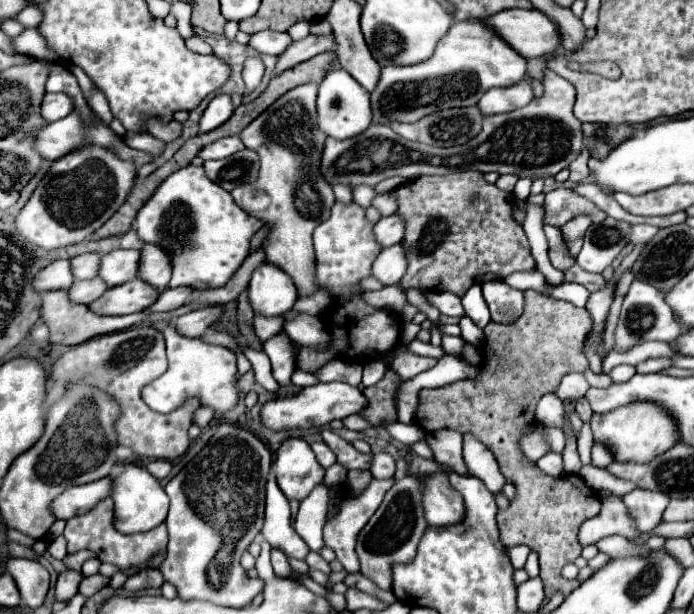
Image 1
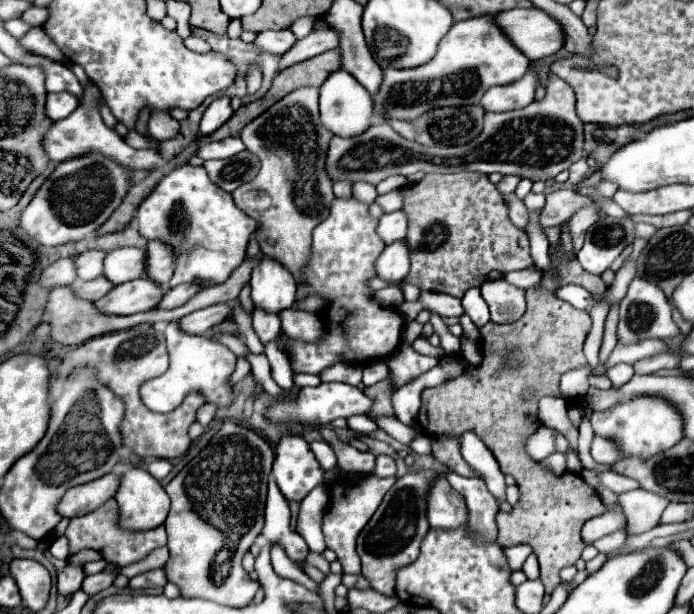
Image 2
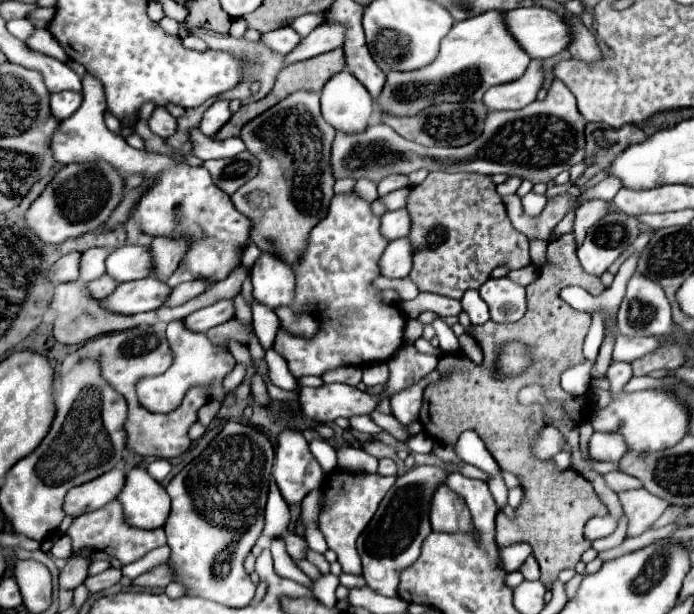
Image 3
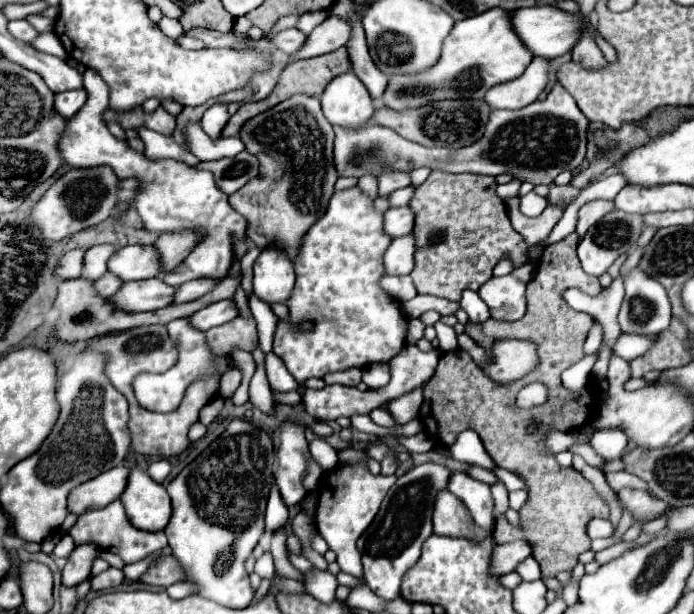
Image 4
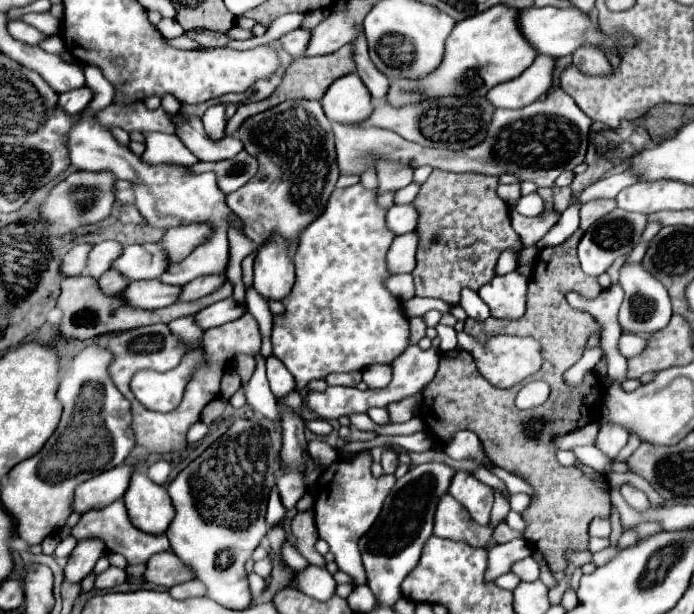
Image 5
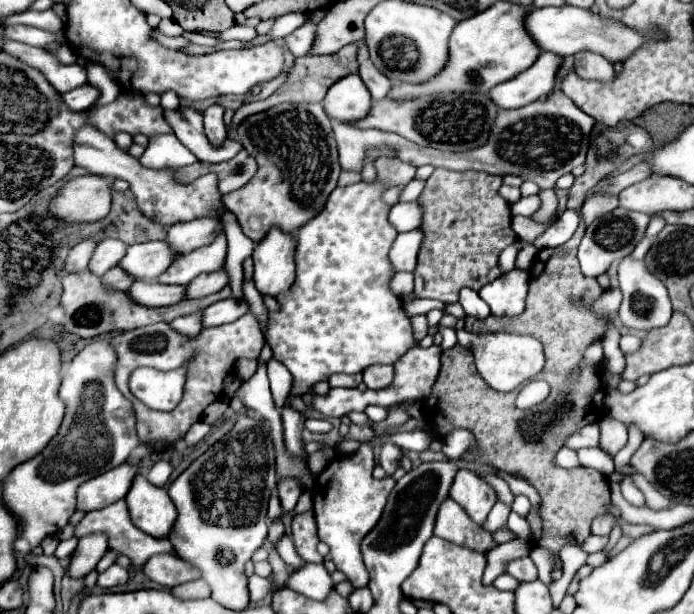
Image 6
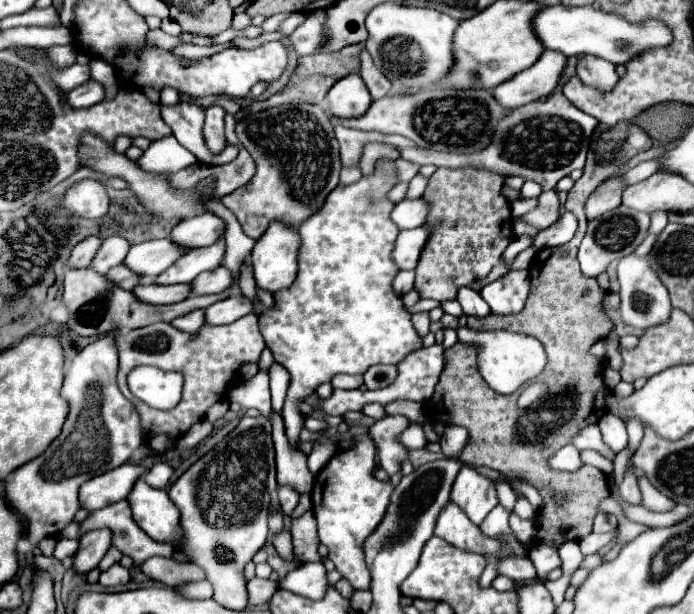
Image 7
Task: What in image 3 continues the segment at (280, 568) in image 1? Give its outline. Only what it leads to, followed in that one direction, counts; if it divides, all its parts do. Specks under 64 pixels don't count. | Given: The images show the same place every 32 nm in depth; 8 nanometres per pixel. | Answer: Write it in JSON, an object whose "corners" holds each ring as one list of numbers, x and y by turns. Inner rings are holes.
{"corners":[[272,540,272,560,274,560,274,570,278,576,282,578,292,578,294,582,300,582,304,584,306,588,312,588,312,582,310,578,294,564,294,560,288,556,286,548,284,548,284,542,282,540]]}

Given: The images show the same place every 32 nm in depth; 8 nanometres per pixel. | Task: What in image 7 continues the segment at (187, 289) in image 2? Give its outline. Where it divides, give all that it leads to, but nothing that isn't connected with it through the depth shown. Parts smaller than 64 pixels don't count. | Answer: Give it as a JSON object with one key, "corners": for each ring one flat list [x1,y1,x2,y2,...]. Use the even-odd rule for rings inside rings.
{"corners":[[220,266,212,272,202,272,200,276,196,276,196,280,192,282,192,296,204,296,204,294,218,294,226,288,232,286,232,274]]}

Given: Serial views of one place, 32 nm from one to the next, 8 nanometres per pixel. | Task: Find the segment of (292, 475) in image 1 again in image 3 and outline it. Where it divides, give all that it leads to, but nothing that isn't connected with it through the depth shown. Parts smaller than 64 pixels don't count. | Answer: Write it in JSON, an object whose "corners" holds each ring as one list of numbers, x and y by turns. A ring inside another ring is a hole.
{"corners":[[284,430,278,436,272,476,284,500,292,504,302,502,310,490,320,488,326,474,312,456,304,436,296,430]]}

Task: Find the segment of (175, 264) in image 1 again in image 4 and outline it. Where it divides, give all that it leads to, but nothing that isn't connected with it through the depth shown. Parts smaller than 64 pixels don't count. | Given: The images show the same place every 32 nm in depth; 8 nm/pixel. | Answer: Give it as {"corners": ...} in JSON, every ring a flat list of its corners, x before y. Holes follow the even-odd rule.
{"corners":[[84,72,84,90,88,92,88,100,76,116,68,120,68,126,60,134,58,148,60,158,68,166,100,166,108,164,114,168,118,178,140,178,140,188,136,190,134,208,138,210,142,224,150,232,180,232,180,230,196,230,200,232,200,242,192,248,192,252,176,266,174,272,164,276,164,282,170,286,180,286,188,280,196,278,214,278,222,280,228,276,232,264,236,262,234,240,244,240,244,218,228,204,228,196,214,186,212,172,198,170,178,160,152,160,146,158,144,152,132,150,124,140,110,134,104,124,102,114,108,108,108,86,94,72]]}

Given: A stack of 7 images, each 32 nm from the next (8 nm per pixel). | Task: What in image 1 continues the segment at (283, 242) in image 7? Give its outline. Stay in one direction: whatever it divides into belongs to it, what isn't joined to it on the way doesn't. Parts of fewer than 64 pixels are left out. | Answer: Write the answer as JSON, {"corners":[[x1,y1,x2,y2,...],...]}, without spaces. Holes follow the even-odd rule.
{"corners":[[266,262,254,270,248,286,248,302,258,316,282,316,294,308,298,292,288,274]]}

